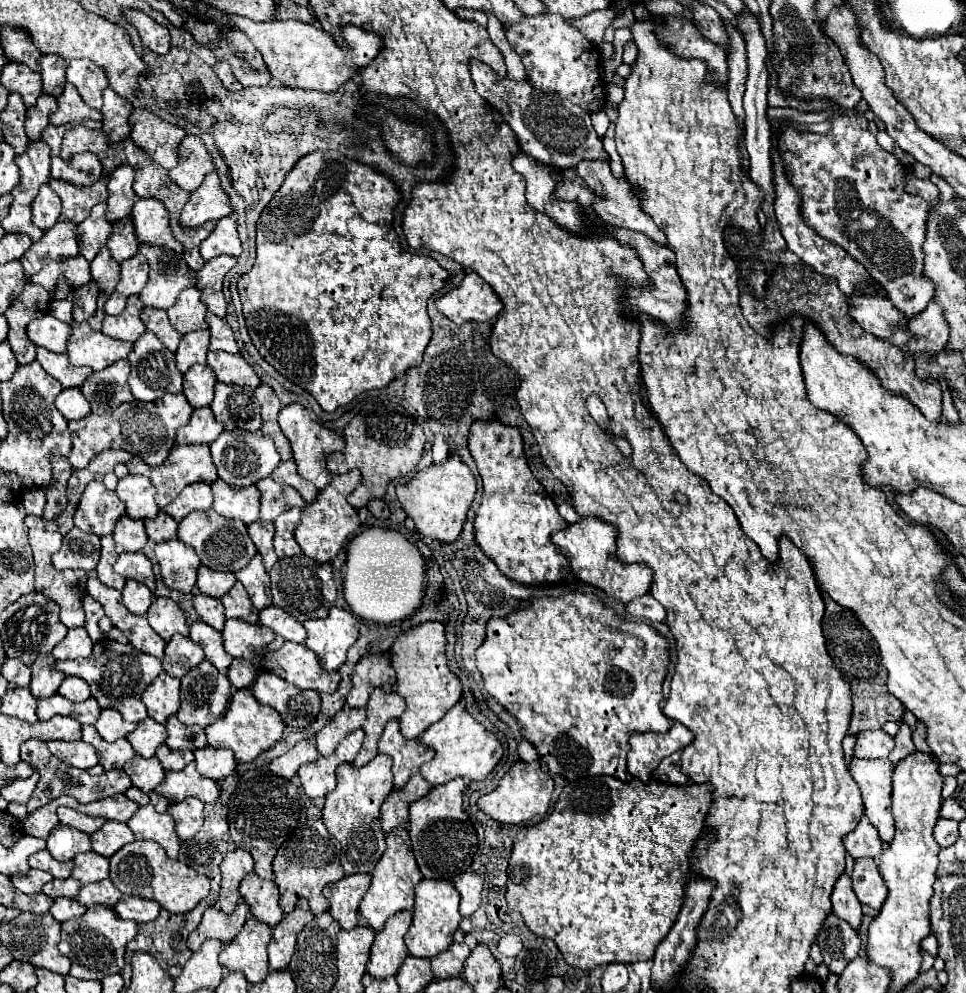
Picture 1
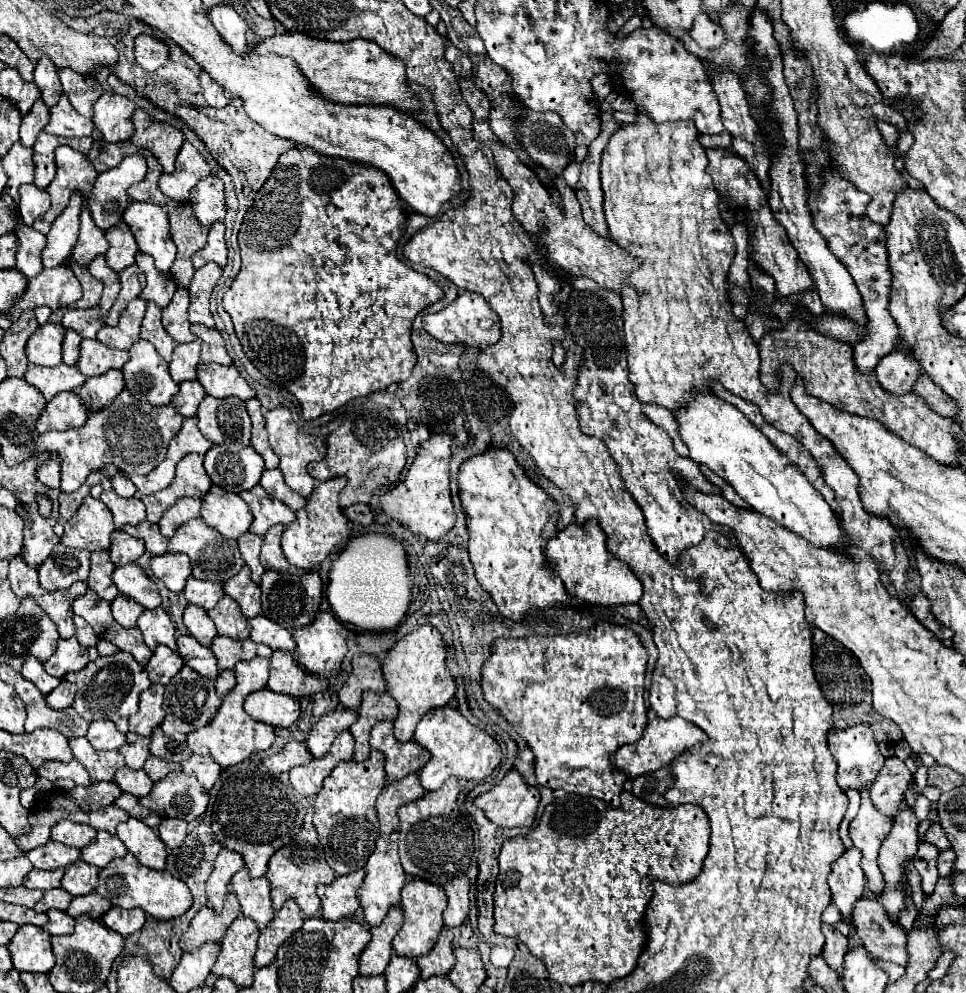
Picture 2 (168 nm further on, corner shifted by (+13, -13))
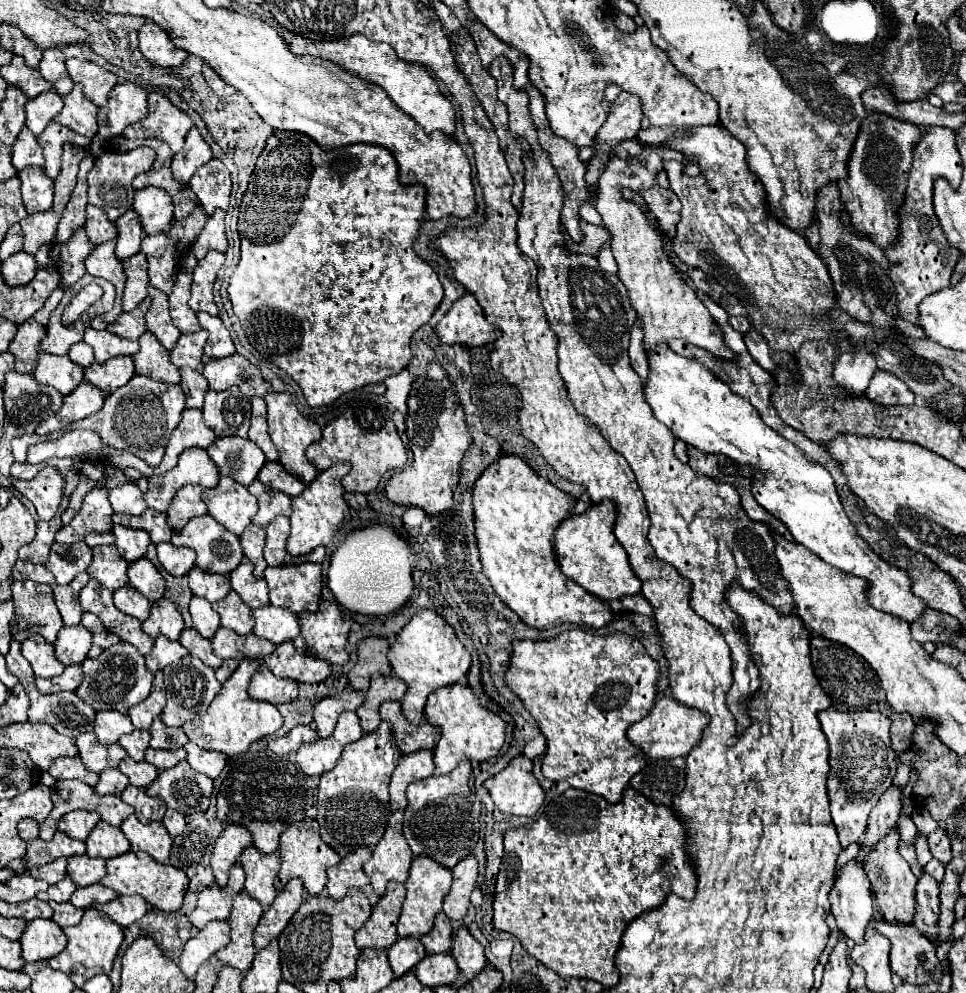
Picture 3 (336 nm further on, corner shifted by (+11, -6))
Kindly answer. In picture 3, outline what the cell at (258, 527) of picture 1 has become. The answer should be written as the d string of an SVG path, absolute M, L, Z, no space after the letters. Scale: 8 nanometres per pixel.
M251 524L243 534L241 534L241 546L245 556L253 562L255 566L255 576L263 578L263 570L267 568L267 562L263 558L263 546L265 546L265 528Z

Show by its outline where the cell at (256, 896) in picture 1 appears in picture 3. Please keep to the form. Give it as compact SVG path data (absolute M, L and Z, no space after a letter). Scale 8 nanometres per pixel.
M253 844L247 846L239 858L239 862L245 868L247 880L245 880L245 892L259 900L263 908L271 906L271 900L275 900L275 876L279 874L281 860L279 852L273 852L271 856L263 856Z

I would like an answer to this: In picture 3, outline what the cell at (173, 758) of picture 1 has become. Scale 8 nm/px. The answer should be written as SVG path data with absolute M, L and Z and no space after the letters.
M147 748L145 750L145 760L151 762L153 766L157 766L159 770L173 768L175 764L183 762L185 756L187 756L185 748L179 748L179 750L155 750L155 748Z

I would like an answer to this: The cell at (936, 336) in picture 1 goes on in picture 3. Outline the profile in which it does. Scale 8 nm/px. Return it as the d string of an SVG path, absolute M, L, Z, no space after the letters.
M877 370L865 392L865 398L879 406L909 406L913 404L915 394L897 376Z

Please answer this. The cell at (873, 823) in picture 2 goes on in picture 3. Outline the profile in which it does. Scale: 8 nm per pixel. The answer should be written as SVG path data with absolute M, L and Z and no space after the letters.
M891 830L877 846L869 852L865 872L873 884L873 892L877 896L877 904L883 912L883 918L887 918L893 924L911 924L915 916L915 886L917 876L913 876L909 864L899 856L897 852L899 834L897 830Z

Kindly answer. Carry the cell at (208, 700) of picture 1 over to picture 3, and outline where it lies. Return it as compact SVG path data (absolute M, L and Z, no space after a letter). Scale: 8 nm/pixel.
M185 656L183 660L179 660L179 664L167 666L163 674L167 686L167 706L161 712L161 720L167 726L181 726L183 722L191 720L193 712L205 710L221 690L221 682L215 678L215 670L195 656Z

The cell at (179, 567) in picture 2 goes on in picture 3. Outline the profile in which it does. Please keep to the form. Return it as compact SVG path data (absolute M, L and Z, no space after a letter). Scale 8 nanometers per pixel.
M169 542L157 546L161 566L173 576L185 576L195 566L195 552L191 548L173 546Z

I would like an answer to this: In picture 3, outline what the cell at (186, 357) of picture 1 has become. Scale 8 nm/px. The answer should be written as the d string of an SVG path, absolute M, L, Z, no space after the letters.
M195 332L195 334L181 334L179 342L171 350L171 362L177 368L193 368L203 370L203 346L207 340L207 332Z

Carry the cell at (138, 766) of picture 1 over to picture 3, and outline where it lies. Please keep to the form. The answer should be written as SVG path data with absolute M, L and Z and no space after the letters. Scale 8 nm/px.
M129 756L119 764L119 770L129 778L129 782L133 786L141 786L141 788L147 788L159 774L159 770L149 764L149 762L133 762Z

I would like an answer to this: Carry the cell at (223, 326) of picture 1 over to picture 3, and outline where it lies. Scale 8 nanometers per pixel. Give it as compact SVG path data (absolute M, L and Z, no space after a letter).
M199 312L197 318L199 318L201 328L209 332L209 338L205 344L205 356L225 358L225 356L235 354L235 346L233 346L233 340L229 336L229 330L225 328L225 324L217 316L211 316L207 312Z

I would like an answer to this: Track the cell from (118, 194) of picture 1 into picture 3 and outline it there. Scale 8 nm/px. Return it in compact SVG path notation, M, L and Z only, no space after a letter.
M147 146L135 148L135 150L125 152L125 154L117 154L117 152L101 154L95 160L95 166L89 172L89 176L87 176L87 184L89 184L87 196L89 196L89 202L93 206L99 206L101 210L105 210L105 214L111 220L117 220L133 204L133 192L135 192L133 186L131 186L133 178L137 174L147 172L153 166L153 162L155 162L155 152L151 148L147 148Z

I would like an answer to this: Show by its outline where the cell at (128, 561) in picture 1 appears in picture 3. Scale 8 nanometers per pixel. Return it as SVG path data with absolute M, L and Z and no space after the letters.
M141 558L141 560L131 562L129 570L127 570L127 576L129 576L129 584L135 590L139 590L143 596L147 596L151 602L163 598L165 580L159 574L159 570L153 566L151 560Z

